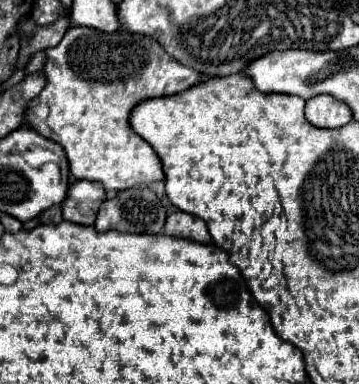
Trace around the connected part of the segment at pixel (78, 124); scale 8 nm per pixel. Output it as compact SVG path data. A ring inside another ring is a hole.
M71 27L63 35L61 43L57 47L47 49L45 53L47 61L43 65L43 75L47 79L47 85L41 91L41 97L35 98L25 109L25 123L43 137L49 137L63 145L71 165L71 173L77 179L99 181L105 189L115 191L163 179L165 175L157 153L145 139L131 131L129 113L139 101L181 93L191 85L199 83L203 75L173 61L155 39L127 31L103 33L91 27Z

